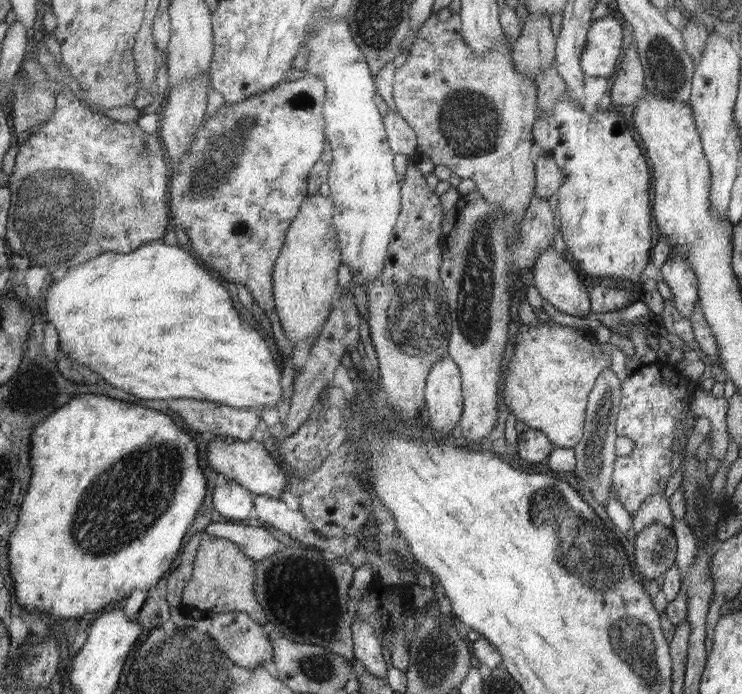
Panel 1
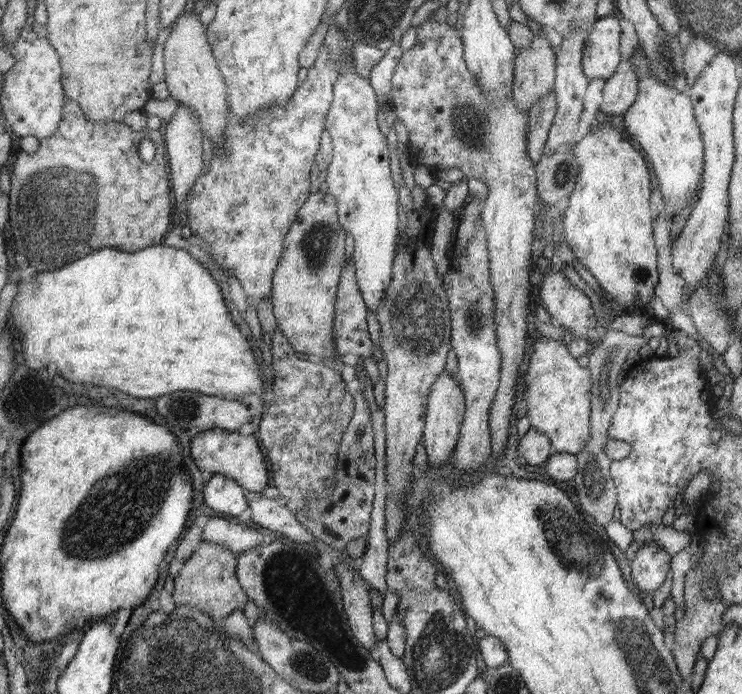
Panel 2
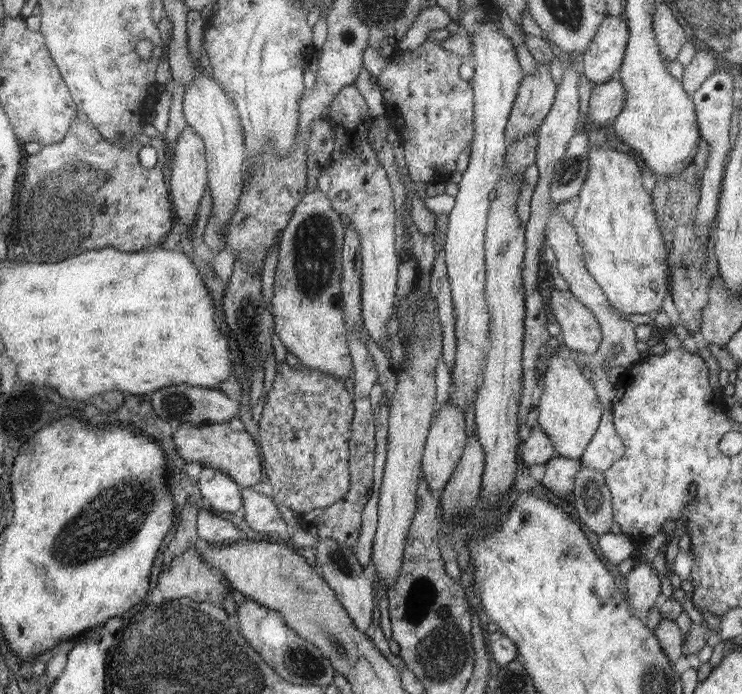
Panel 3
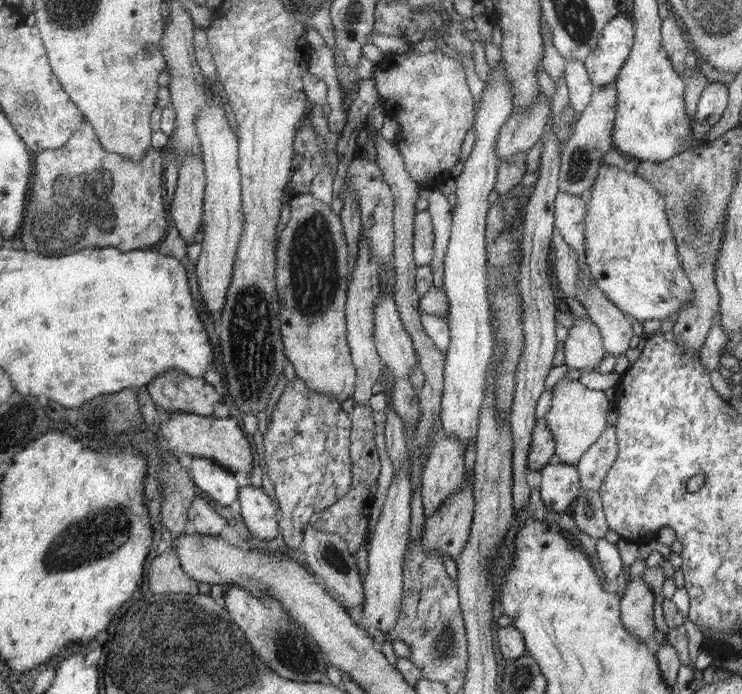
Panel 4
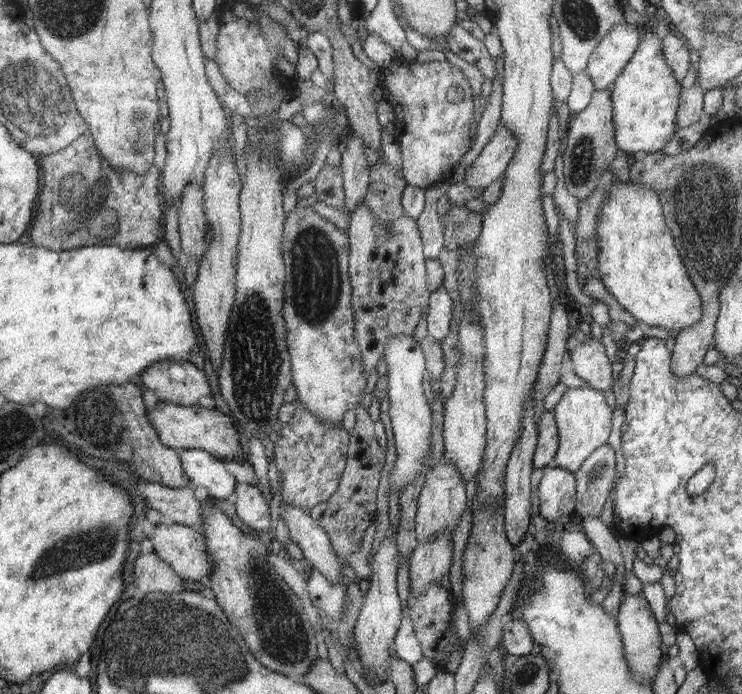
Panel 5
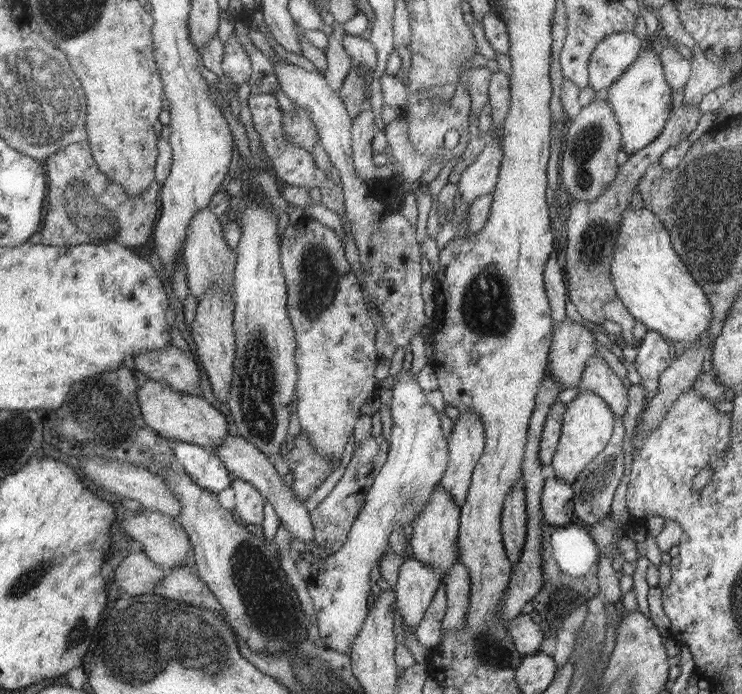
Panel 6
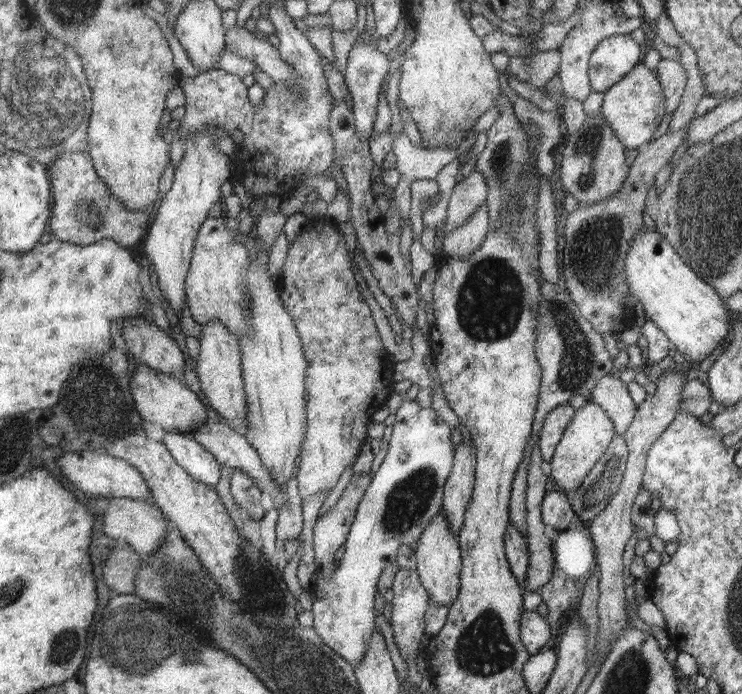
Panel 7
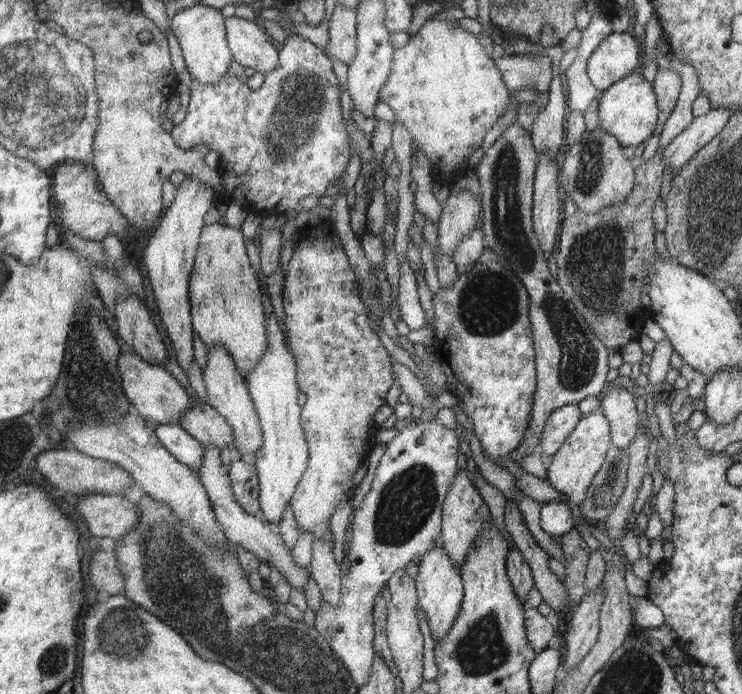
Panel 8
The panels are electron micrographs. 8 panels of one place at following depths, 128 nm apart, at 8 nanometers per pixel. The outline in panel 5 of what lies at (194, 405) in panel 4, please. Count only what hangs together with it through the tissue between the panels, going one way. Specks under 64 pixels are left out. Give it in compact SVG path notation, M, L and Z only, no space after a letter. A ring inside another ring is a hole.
M160 362L144 371L140 385L150 388L159 400L178 405L198 405L200 398L210 396L210 384L202 370L191 362Z

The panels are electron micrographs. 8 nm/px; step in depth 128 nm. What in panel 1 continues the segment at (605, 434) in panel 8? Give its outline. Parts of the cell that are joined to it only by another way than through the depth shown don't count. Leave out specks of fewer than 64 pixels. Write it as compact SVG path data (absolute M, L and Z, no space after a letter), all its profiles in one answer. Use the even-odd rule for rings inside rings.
M552 320L539 322L537 326L522 323L516 342L512 344L512 359L508 360L507 374L504 375L504 406L514 412L517 421L544 432L556 447L574 448L583 437L590 391L600 372L610 365L610 356L602 350L594 331L588 328L562 325Z

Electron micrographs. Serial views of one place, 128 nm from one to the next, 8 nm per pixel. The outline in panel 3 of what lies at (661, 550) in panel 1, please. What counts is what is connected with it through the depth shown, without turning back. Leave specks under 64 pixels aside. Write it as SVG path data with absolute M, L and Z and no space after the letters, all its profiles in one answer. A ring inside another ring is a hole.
M635 560L632 571L626 575L628 603L632 604L632 611L652 608L654 600L662 596L661 578L648 560Z

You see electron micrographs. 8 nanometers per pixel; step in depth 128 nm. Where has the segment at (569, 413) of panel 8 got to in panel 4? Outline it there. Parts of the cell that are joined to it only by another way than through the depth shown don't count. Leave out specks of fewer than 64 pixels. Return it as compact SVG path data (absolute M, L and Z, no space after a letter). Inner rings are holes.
M544 418L537 419L528 453L529 470L541 471L548 463L554 461L556 446L555 436L548 422Z

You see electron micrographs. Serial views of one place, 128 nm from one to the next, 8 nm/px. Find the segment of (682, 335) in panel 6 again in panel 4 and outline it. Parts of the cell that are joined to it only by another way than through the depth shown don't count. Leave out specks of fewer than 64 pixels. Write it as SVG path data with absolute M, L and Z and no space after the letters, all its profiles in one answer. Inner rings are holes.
M604 164L600 167L595 186L592 187L584 229L586 264L594 283L625 315L640 322L648 318L661 321L668 318L668 314L675 319L684 305L695 302L696 296L690 278L679 259L678 245L667 217L665 199L650 181L634 176L624 168Z

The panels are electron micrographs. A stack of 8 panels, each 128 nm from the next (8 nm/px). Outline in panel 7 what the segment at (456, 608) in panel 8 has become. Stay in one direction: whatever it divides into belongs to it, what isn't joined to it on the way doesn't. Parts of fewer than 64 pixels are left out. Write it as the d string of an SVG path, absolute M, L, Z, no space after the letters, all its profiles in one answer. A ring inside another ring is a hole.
M440 510L436 518L432 519L431 526L424 530L423 538L414 544L415 560L417 563L417 574L422 585L431 596L431 601L444 604L450 608L452 603L459 597L462 581L462 547L459 544L458 536L452 532L451 524L448 524L444 511Z

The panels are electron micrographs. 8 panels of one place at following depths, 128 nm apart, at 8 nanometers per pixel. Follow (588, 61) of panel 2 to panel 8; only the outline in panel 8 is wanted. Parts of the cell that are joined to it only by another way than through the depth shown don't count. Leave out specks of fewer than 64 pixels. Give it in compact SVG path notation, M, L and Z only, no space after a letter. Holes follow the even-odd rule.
M613 31L587 63L587 76L600 92L619 83L624 77L634 74L640 64L640 50L630 34Z

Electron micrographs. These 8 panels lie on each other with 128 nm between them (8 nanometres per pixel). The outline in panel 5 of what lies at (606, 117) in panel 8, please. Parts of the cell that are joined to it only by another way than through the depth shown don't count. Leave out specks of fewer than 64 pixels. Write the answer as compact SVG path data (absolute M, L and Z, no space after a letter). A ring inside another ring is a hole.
M645 24L642 30L645 32L644 40L639 44L639 50L636 50L634 58L624 68L624 72L611 89L611 102L615 105L615 140L619 144L620 150L637 156L662 151L670 143L677 131L678 96L681 96L680 92L683 92L681 82L678 82L674 70L664 56L663 41L654 34L652 26Z

